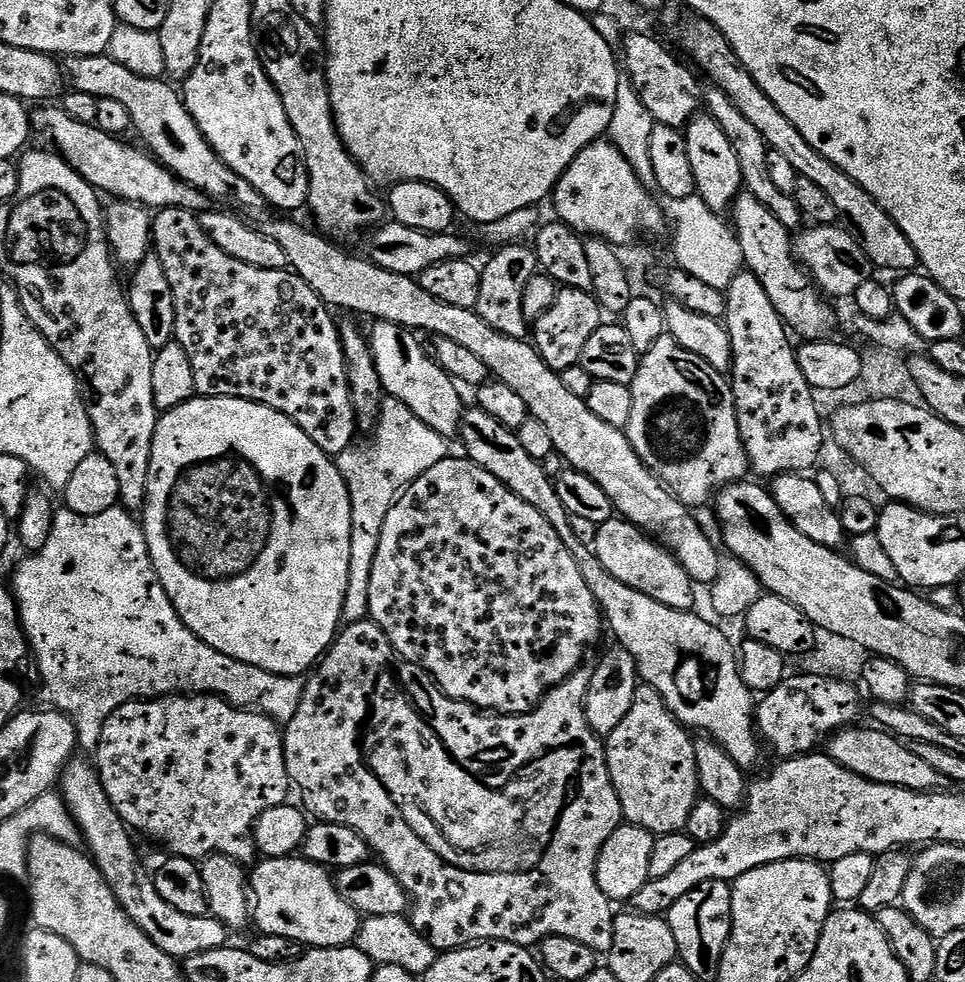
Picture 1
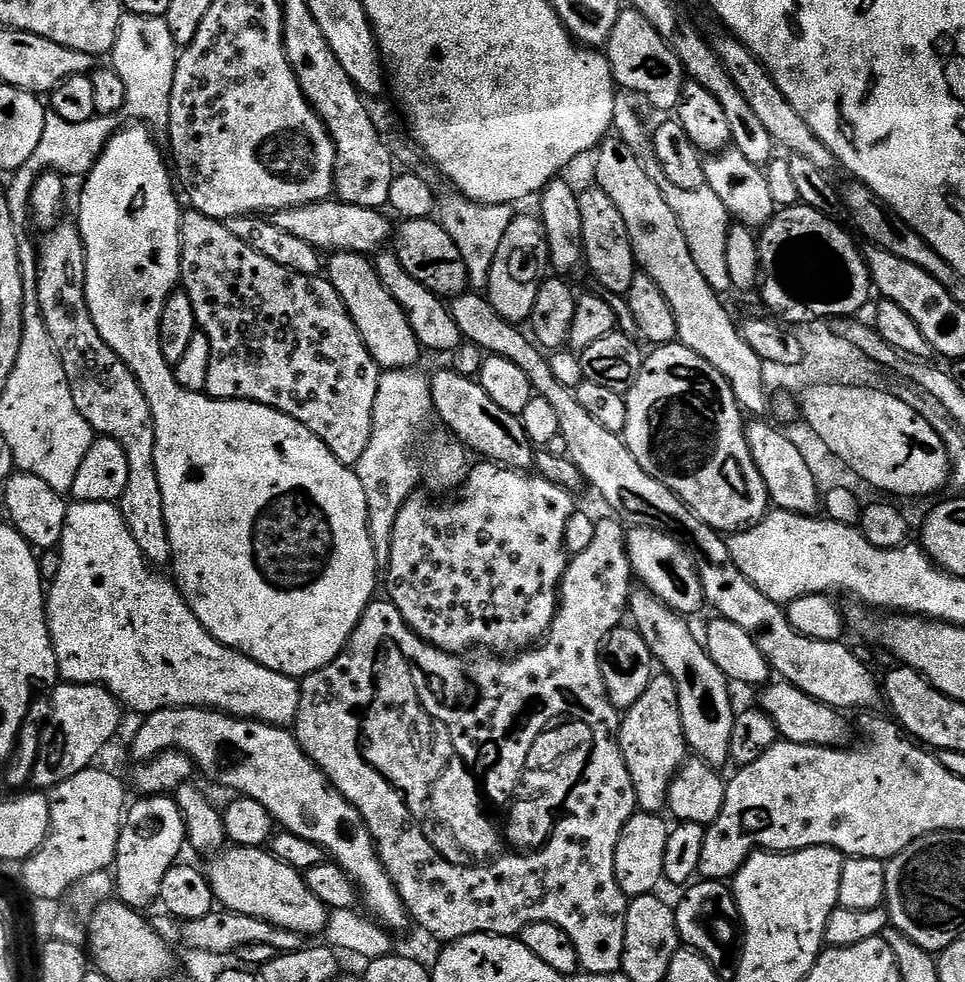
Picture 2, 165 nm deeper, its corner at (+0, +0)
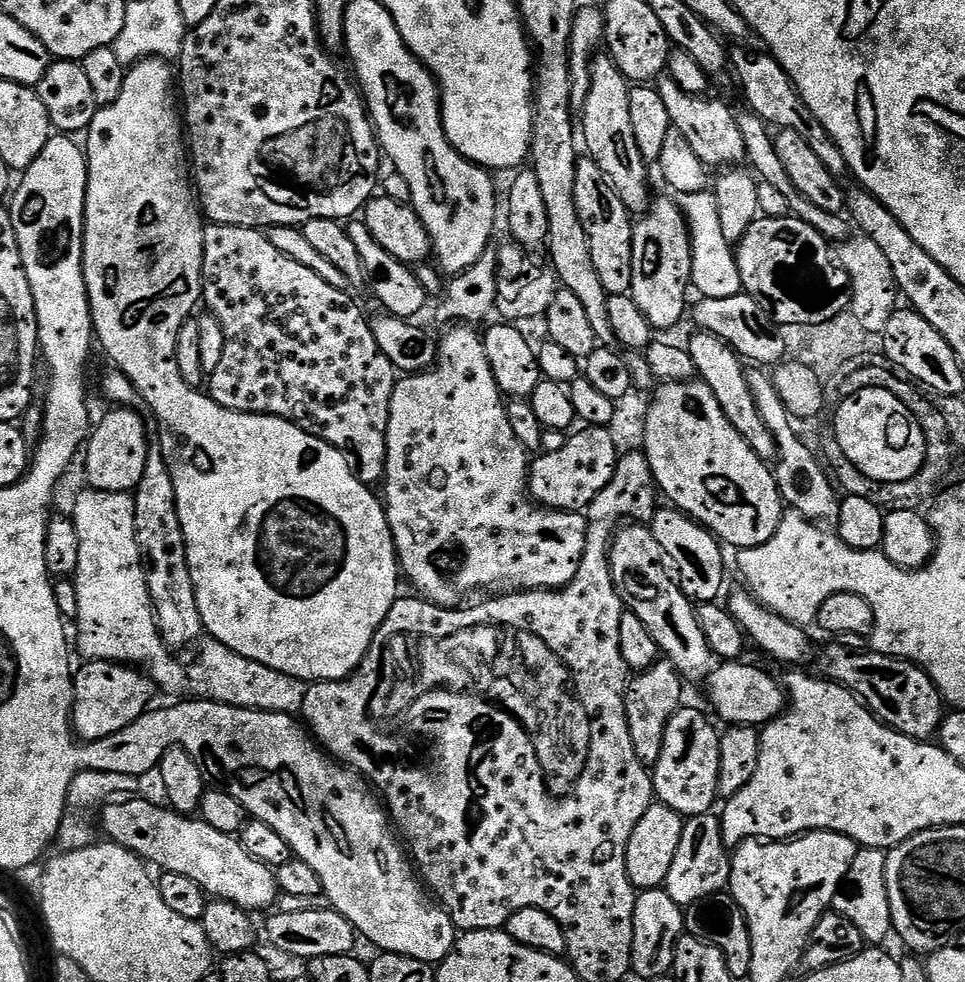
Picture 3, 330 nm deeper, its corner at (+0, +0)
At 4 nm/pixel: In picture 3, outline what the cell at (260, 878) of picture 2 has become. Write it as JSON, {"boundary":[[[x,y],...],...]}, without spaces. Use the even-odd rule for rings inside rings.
{"boundary":[[[124,798],[119,801],[121,804],[108,802],[103,805],[98,824],[101,829],[104,827],[108,835],[105,837],[111,843],[129,848],[149,865],[157,864],[160,872],[186,874],[186,878],[198,882],[209,897],[237,904],[250,914],[273,907],[271,904],[278,897],[275,871],[258,862],[258,858],[250,858],[236,836],[214,830],[205,820],[173,812],[163,803],[151,804],[138,799]]]}

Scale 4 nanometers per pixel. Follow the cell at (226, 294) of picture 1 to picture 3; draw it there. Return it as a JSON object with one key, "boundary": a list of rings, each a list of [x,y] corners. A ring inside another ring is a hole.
{"boundary":[[[209,223],[204,229],[204,287],[202,289],[202,304],[211,315],[216,317],[216,321],[222,326],[222,334],[224,335],[224,349],[222,350],[222,362],[218,362],[218,370],[214,370],[207,377],[206,388],[210,393],[214,402],[218,402],[218,406],[226,406],[226,410],[234,410],[235,412],[253,412],[259,416],[277,416],[283,420],[288,420],[291,424],[297,424],[301,430],[311,436],[316,436],[319,440],[325,440],[330,446],[334,446],[348,459],[348,464],[359,480],[369,486],[376,486],[383,481],[384,467],[386,466],[386,458],[388,457],[388,419],[390,418],[390,398],[394,394],[394,386],[398,379],[396,367],[390,362],[390,358],[386,358],[386,354],[379,349],[378,342],[375,341],[375,336],[372,333],[372,326],[369,317],[364,317],[364,312],[348,297],[349,293],[342,288],[330,286],[330,282],[326,282],[322,278],[318,278],[318,274],[314,274],[314,270],[310,270],[306,266],[302,266],[302,262],[294,262],[294,258],[290,258],[286,254],[282,254],[282,250],[278,250],[263,231],[254,228],[239,228],[233,224],[213,224]]]}

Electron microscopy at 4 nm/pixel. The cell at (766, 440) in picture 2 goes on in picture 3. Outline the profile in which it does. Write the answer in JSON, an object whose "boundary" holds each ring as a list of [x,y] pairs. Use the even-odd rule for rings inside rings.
{"boundary":[[[697,331],[695,335],[692,341],[687,342],[686,349],[692,356],[697,375],[714,391],[714,396],[718,398],[718,404],[722,407],[726,418],[730,419],[730,424],[742,434],[743,440],[758,454],[760,460],[767,464],[775,461],[779,455],[777,444],[754,405],[743,361],[731,346],[719,340],[714,334]]]}

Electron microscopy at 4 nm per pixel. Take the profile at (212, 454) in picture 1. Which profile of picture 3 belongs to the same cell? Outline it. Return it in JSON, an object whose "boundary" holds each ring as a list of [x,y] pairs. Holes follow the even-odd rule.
{"boundary":[[[153,58],[139,60],[124,73],[122,94],[118,94],[118,102],[106,104],[96,109],[94,122],[86,133],[86,155],[88,158],[88,189],[84,199],[84,277],[88,301],[92,307],[92,327],[95,339],[104,347],[104,352],[113,360],[115,367],[130,378],[136,387],[136,393],[150,411],[156,415],[160,423],[158,439],[162,446],[162,454],[166,458],[166,466],[170,470],[170,478],[174,478],[174,494],[178,518],[182,522],[182,534],[186,546],[186,558],[190,566],[190,578],[194,582],[194,594],[200,611],[200,621],[204,624],[204,632],[211,639],[222,642],[230,650],[242,654],[242,658],[250,658],[254,662],[262,662],[262,666],[270,666],[270,670],[278,670],[282,674],[290,674],[290,678],[298,678],[305,682],[322,680],[344,680],[362,662],[368,652],[374,634],[382,626],[382,622],[390,614],[392,603],[397,600],[396,592],[402,585],[402,573],[396,559],[396,543],[388,525],[388,513],[381,497],[376,496],[369,485],[356,477],[348,459],[337,448],[330,446],[325,440],[306,434],[297,424],[291,424],[277,416],[259,416],[253,412],[235,412],[226,410],[226,406],[218,406],[207,391],[191,388],[182,378],[182,370],[178,370],[176,347],[178,334],[185,320],[202,300],[204,287],[204,229],[202,208],[190,179],[190,153],[186,147],[186,129],[182,123],[182,112],[178,107],[178,92],[174,87],[174,72],[169,61]]]}

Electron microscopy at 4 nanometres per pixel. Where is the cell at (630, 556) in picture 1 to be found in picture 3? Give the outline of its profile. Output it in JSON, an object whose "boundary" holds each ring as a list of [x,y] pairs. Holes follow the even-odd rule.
{"boundary":[[[672,506],[661,507],[657,511],[656,517],[650,521],[650,527],[654,538],[658,538],[658,546],[662,546],[665,557],[670,561],[685,596],[697,605],[713,603],[719,597],[716,595],[720,591],[722,591],[721,593],[725,591],[725,549],[722,547],[721,541],[713,536],[707,528],[697,524],[692,517],[684,515],[683,512]]]}

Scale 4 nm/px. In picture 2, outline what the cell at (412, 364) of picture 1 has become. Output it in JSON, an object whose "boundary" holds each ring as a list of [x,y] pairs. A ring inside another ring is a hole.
{"boundary":[[[359,252],[331,253],[326,260],[326,278],[334,286],[334,290],[338,290],[354,326],[358,326],[358,334],[362,334],[366,350],[370,350],[374,362],[380,365],[381,369],[416,368],[419,365],[422,349],[410,326],[408,316],[402,310],[402,306],[398,306],[398,302],[392,297],[390,290],[386,290],[386,286],[382,286],[380,276],[376,273],[375,263],[367,255]]]}

